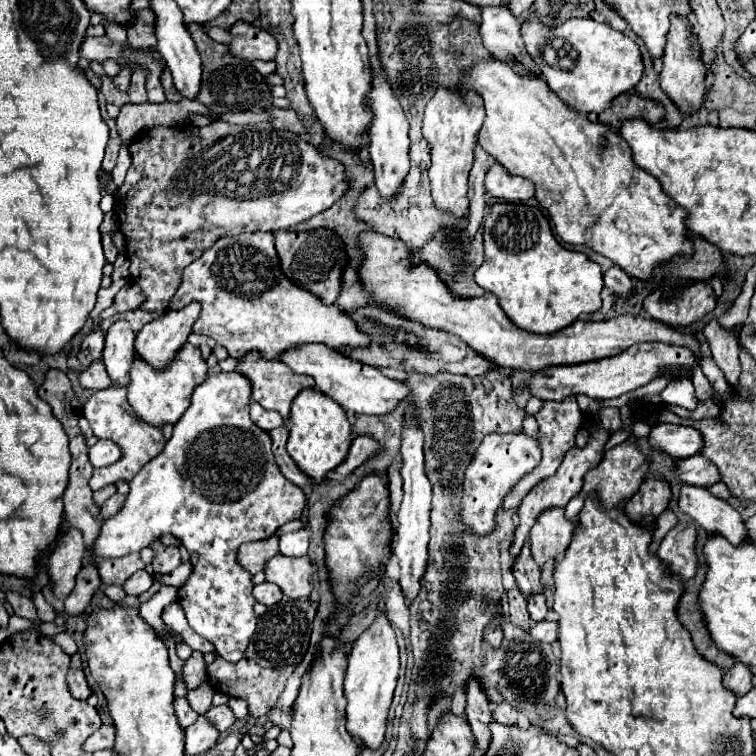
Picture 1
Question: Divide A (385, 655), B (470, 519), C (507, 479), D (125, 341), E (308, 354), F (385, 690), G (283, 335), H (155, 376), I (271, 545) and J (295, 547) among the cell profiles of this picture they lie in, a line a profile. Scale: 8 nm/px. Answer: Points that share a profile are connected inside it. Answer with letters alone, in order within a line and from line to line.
A F
B C
D
E
G
H
I
J

